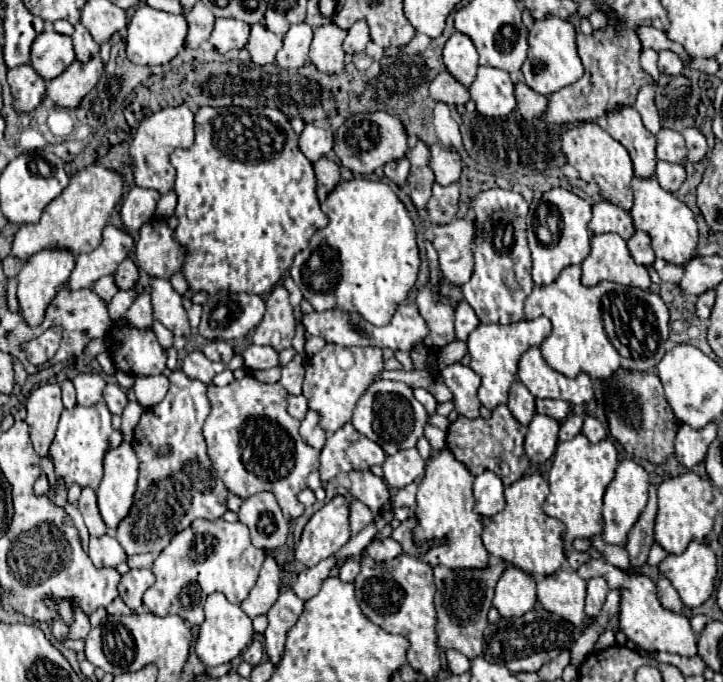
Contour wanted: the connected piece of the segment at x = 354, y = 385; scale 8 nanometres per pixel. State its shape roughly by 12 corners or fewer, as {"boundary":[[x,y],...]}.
{"boundary":[[327,344],[303,396],[325,432],[351,420],[383,372],[373,346]]}

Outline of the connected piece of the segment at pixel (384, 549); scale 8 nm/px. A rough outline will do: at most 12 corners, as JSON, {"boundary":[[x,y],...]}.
{"boundary":[[375,538],[365,548],[367,556],[387,562],[403,550],[393,538]]}

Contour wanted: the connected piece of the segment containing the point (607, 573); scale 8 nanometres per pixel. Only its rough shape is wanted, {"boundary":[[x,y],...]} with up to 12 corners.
{"boundary":[[591,558],[583,580],[621,592],[619,624],[645,650],[697,654],[689,620],[669,614],[655,582]]}

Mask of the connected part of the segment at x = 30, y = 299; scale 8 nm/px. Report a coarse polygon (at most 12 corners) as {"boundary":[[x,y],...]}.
{"boundary":[[37,252],[17,276],[19,312],[43,322],[75,268],[73,252]]}

